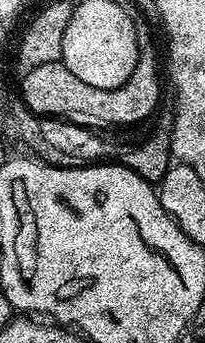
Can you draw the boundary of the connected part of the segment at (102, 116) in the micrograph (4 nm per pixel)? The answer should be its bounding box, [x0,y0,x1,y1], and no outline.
[21,62,129,130]

